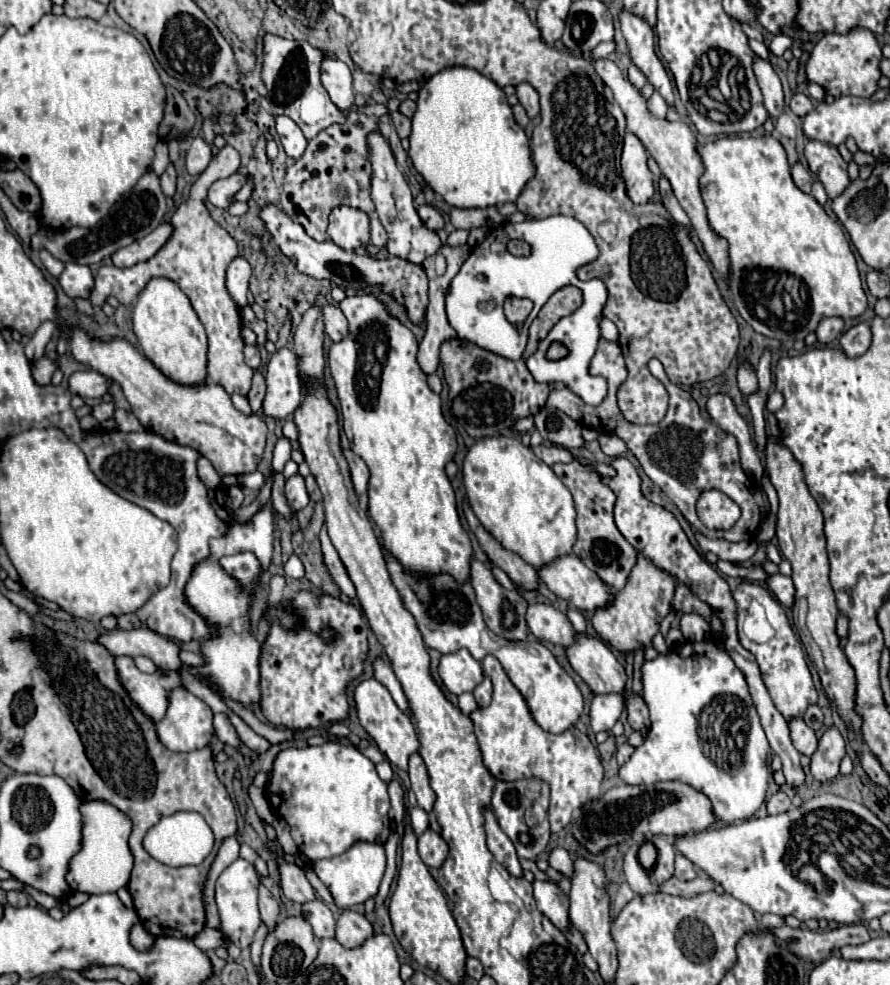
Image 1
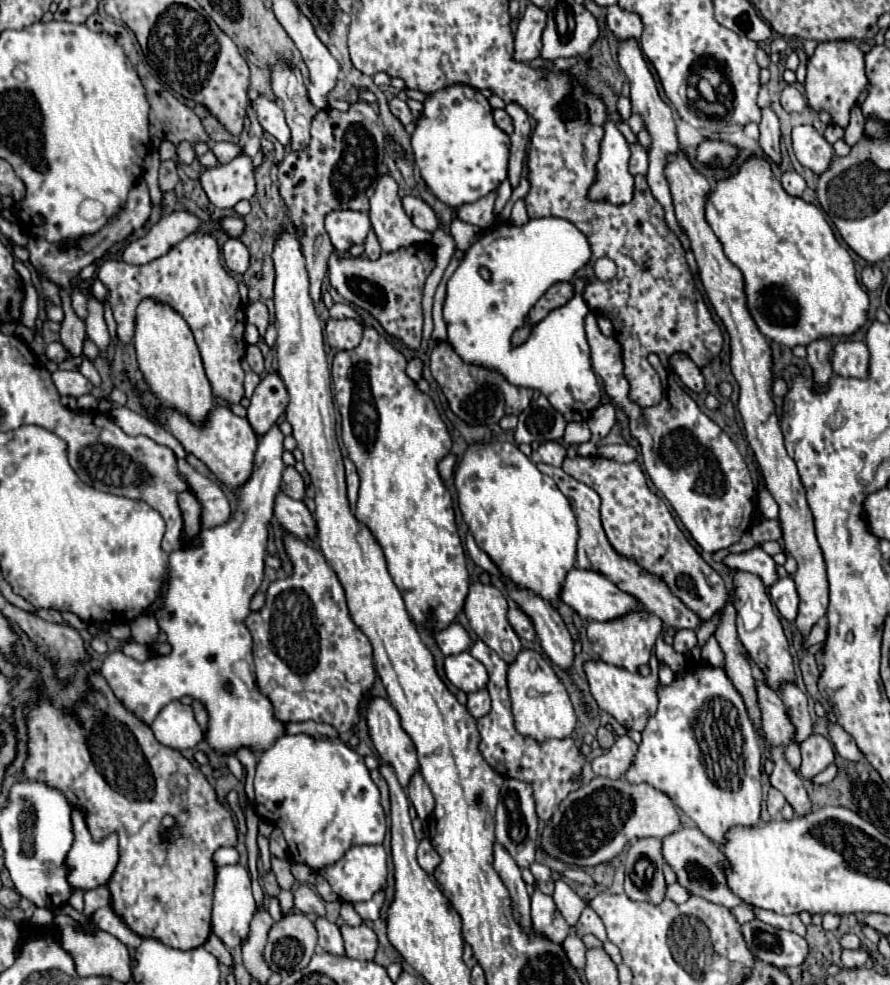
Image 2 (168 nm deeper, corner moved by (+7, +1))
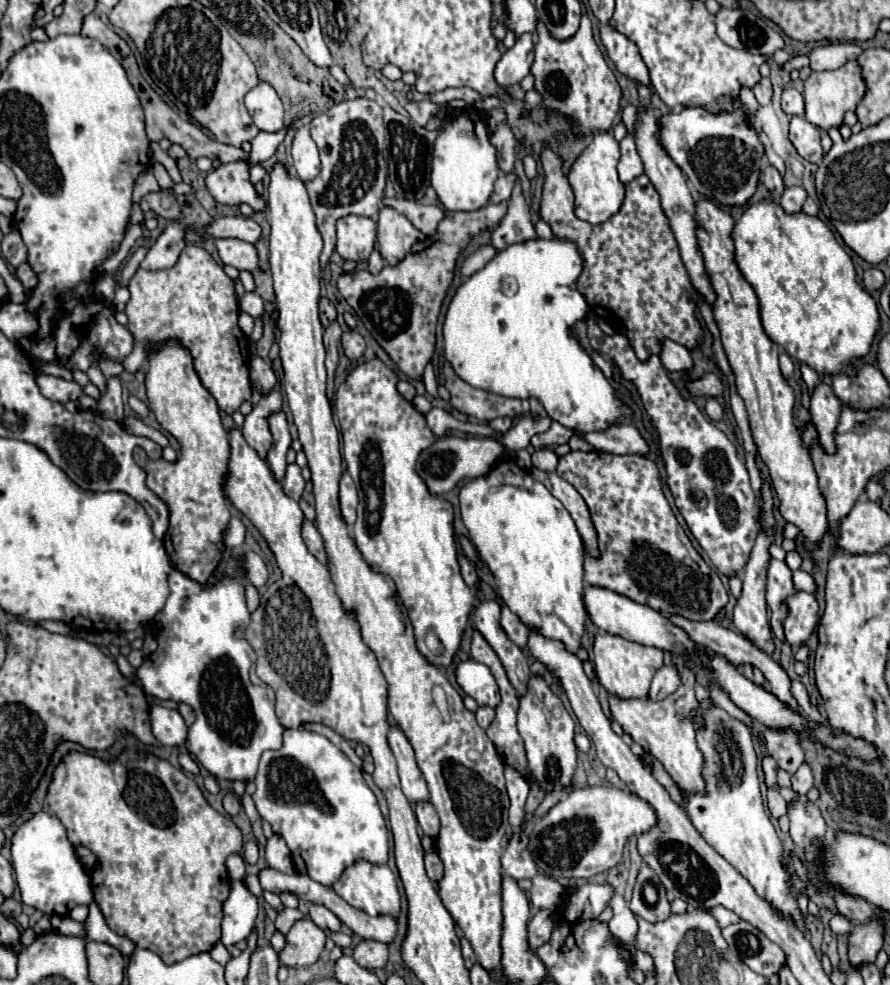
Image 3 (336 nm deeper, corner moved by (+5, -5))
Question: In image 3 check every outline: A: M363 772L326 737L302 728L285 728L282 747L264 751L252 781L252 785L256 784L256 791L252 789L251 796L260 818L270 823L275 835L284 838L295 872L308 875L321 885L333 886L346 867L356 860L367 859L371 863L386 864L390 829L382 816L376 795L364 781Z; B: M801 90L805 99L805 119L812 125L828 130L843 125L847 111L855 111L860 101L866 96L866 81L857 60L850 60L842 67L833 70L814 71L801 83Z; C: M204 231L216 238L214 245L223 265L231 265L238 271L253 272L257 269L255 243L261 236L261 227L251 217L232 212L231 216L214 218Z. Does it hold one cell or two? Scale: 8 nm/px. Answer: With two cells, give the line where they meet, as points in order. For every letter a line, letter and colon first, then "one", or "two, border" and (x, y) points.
A: one
B: one
C: two, border (216, 238), (239, 238), (254, 244)

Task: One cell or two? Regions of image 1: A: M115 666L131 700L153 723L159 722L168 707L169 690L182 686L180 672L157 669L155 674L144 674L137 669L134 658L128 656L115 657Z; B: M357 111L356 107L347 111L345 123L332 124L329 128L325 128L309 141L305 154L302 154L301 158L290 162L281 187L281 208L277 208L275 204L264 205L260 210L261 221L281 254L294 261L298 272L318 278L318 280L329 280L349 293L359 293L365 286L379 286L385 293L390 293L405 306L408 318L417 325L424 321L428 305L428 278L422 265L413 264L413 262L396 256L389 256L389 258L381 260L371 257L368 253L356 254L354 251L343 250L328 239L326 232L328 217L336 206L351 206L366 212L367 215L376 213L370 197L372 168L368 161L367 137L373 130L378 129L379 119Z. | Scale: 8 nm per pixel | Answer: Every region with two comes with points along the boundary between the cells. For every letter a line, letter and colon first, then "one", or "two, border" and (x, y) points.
A: one
B: two, border (280, 208), (296, 221), (310, 237), (318, 241), (327, 239)

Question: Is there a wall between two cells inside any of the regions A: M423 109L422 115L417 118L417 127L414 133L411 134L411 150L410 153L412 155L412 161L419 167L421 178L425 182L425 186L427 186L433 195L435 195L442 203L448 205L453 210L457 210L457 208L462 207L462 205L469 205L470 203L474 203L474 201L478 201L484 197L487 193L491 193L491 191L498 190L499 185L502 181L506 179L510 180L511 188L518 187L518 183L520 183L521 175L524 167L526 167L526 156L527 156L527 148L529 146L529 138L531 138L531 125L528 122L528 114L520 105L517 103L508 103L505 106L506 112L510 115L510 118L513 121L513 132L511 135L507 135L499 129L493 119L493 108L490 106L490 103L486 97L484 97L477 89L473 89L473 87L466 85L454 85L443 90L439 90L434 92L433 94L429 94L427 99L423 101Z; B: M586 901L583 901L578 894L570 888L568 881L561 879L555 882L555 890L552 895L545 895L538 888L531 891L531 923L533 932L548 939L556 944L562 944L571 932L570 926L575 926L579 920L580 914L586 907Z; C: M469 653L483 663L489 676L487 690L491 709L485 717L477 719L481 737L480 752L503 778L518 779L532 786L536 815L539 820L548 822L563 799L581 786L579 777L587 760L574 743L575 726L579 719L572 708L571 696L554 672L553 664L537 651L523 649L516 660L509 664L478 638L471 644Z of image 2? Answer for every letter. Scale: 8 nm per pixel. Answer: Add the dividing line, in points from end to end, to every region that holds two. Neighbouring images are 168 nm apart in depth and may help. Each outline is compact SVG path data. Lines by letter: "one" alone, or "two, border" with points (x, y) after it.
A: two, border (509, 136), (508, 157), (507, 178)
B: two, border (551, 895), (555, 907), (569, 926)
C: two, border (509, 664), (506, 686), (514, 727), (521, 734), (540, 742), (549, 738), (573, 737)

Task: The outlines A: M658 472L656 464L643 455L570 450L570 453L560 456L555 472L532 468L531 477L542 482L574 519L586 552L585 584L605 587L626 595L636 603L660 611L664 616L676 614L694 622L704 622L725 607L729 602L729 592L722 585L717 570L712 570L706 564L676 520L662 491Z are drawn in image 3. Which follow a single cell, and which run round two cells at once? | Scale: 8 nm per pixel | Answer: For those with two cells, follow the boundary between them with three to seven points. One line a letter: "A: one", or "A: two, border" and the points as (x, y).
A: two, border (554, 472), (566, 480), (587, 505), (600, 555), (594, 558), (586, 554)

